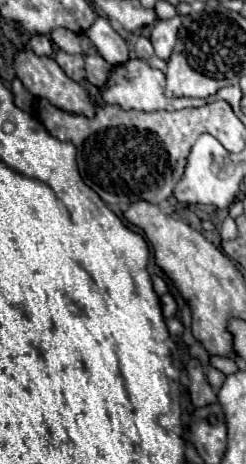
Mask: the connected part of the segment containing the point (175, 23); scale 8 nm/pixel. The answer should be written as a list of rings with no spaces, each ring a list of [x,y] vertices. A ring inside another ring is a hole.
[[[173,17],[173,19],[167,19],[167,21],[157,21],[151,29],[151,35],[149,35],[149,41],[153,43],[153,49],[155,49],[155,55],[161,57],[161,59],[169,59],[173,47],[175,47],[175,41],[177,41],[177,31],[181,27],[181,19],[179,17]]]

